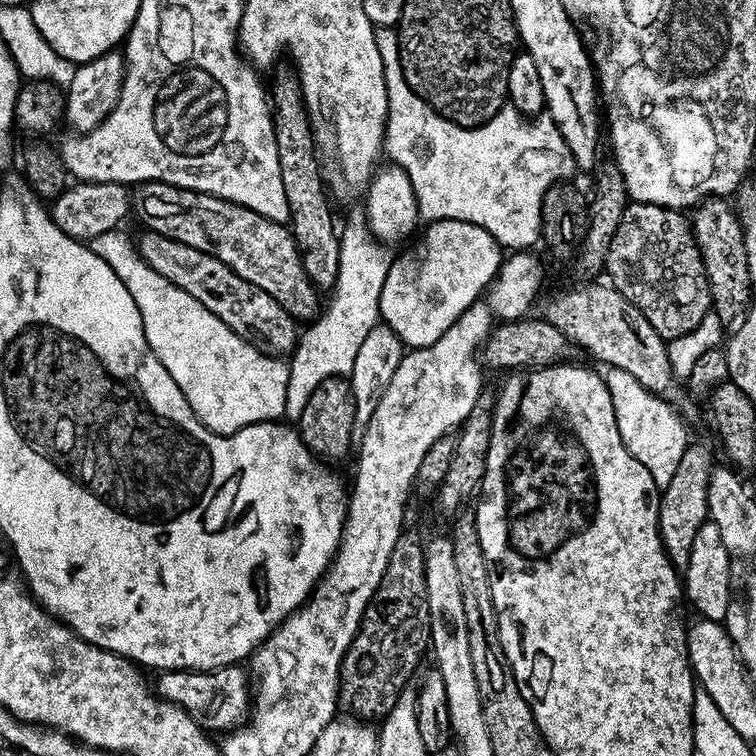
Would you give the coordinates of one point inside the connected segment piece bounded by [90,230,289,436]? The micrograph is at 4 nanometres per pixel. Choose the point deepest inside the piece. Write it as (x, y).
(230, 384)

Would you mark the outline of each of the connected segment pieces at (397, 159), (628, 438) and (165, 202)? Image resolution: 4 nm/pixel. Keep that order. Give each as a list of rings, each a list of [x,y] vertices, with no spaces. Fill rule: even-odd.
[[[377,31],[376,41],[382,54],[388,91],[388,125],[384,128],[384,152],[387,159],[389,156],[392,159],[389,161],[410,178],[410,186],[414,186],[416,205],[420,207],[421,217],[428,222],[470,222],[474,226],[482,226],[482,230],[489,232],[505,249],[531,249],[531,244],[541,239],[540,215],[543,196],[557,181],[567,181],[571,177],[568,175],[577,171],[570,146],[566,146],[566,138],[562,138],[552,117],[544,114],[535,122],[529,122],[524,113],[516,107],[505,106],[485,124],[480,124],[477,128],[464,128],[461,124],[455,124],[453,120],[438,115],[421,96],[410,90],[402,74],[400,37],[395,31]]]
[[[611,368],[605,373],[607,388],[614,404],[619,434],[630,454],[646,466],[654,478],[657,489],[663,490],[682,460],[688,445],[685,423],[674,408],[665,400],[646,390],[632,374],[621,368]]]
[[[150,180],[141,184],[134,192],[134,212],[140,215],[143,227],[150,232],[157,232],[174,242],[186,242],[186,246],[194,246],[230,266],[234,274],[246,278],[254,286],[266,290],[281,306],[289,312],[297,322],[312,322],[321,311],[321,293],[312,285],[306,270],[302,266],[300,251],[291,231],[283,224],[275,224],[270,218],[258,214],[241,204],[211,196],[205,192],[195,192],[192,188],[179,188],[173,184],[161,184],[158,180]]]

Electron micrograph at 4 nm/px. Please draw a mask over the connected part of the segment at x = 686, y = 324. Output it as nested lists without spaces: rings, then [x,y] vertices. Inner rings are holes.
[[[629,203],[622,214],[622,222],[618,222],[618,230],[614,230],[614,239],[610,241],[604,266],[611,287],[617,288],[630,303],[638,306],[638,310],[646,314],[646,322],[650,322],[650,326],[654,326],[654,330],[658,330],[665,341],[689,334],[712,307],[702,254],[696,244],[689,217],[683,211],[657,204]]]

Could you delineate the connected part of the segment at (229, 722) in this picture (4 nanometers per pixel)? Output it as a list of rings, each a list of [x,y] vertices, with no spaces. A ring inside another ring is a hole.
[[[228,665],[206,672],[187,672],[184,669],[166,670],[157,675],[159,678],[157,681],[155,680],[154,688],[157,695],[163,697],[164,700],[172,701],[180,708],[186,709],[187,713],[194,718],[196,724],[205,731],[222,730],[221,732],[226,732],[243,725],[247,721],[252,708],[250,680],[247,673],[244,674],[242,669],[243,667],[239,665]]]

